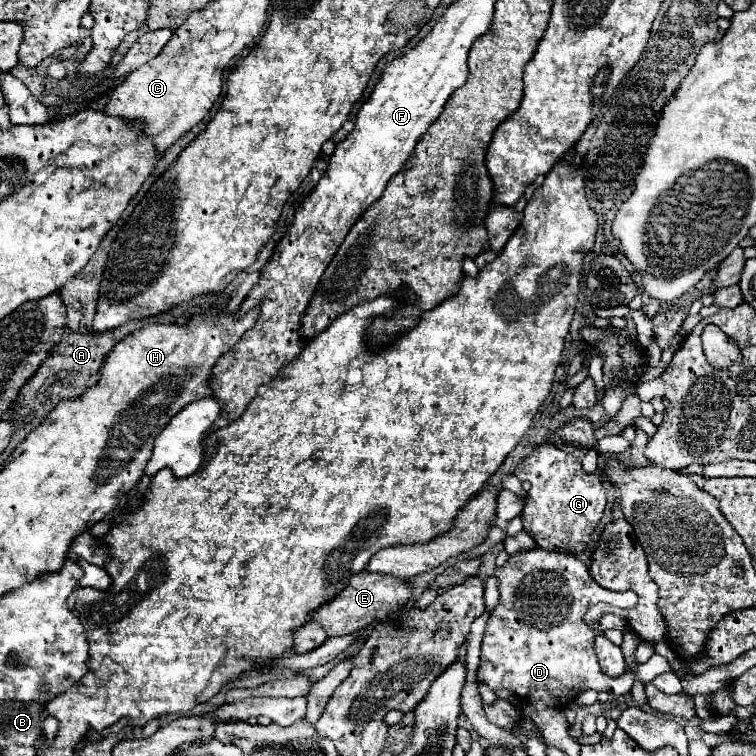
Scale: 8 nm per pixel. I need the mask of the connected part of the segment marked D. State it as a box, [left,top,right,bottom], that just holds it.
[477,548,671,708]

